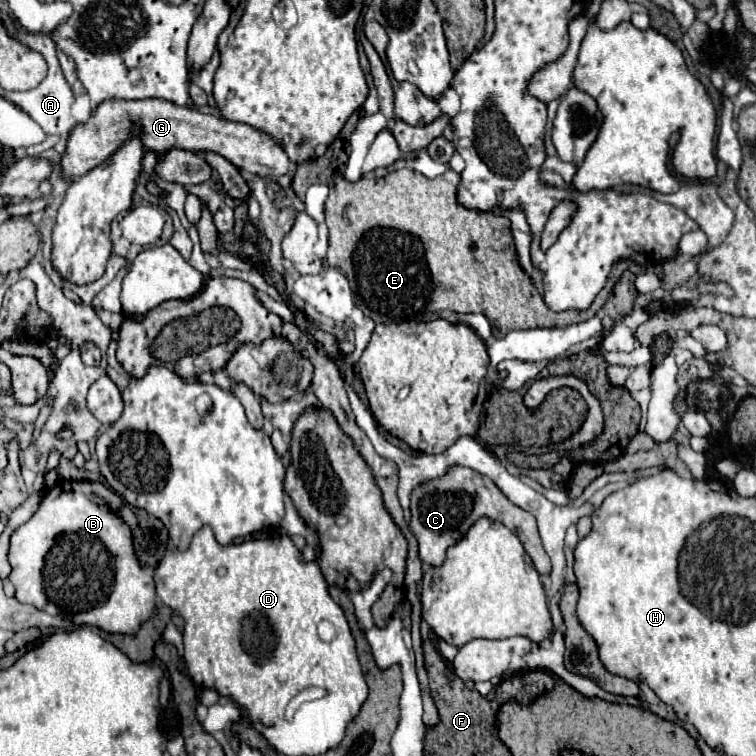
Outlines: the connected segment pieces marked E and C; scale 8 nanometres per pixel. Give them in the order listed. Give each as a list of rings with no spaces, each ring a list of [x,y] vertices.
[[[399,168],[385,178],[359,178],[357,182],[349,182],[343,176],[333,176],[329,182],[329,196],[325,202],[325,222],[329,228],[329,252],[327,262],[331,266],[341,268],[347,276],[355,304],[363,310],[365,316],[379,322],[405,322],[405,320],[427,320],[435,312],[453,310],[453,312],[479,312],[483,314],[497,336],[505,336],[509,330],[525,330],[525,328],[565,328],[575,322],[583,322],[597,314],[597,310],[605,304],[609,292],[617,284],[619,276],[633,268],[635,274],[643,272],[633,260],[619,260],[605,284],[605,288],[595,296],[593,304],[587,310],[573,312],[553,312],[545,306],[539,290],[533,280],[521,268],[517,260],[515,238],[511,234],[509,218],[495,212],[473,212],[457,202],[457,186],[461,176],[451,168],[441,176],[429,180],[423,174]]]
[[[453,466],[445,476],[439,476],[437,480],[427,480],[425,484],[419,484],[411,492],[411,530],[419,542],[419,556],[427,564],[443,564],[445,552],[451,544],[455,544],[473,524],[477,518],[489,516],[501,524],[505,524],[511,532],[519,536],[519,540],[525,546],[525,552],[531,556],[537,572],[541,576],[551,572],[551,562],[547,552],[541,546],[541,538],[537,532],[535,516],[513,506],[507,496],[489,480],[487,476],[481,476],[479,472],[473,472],[471,468]]]

